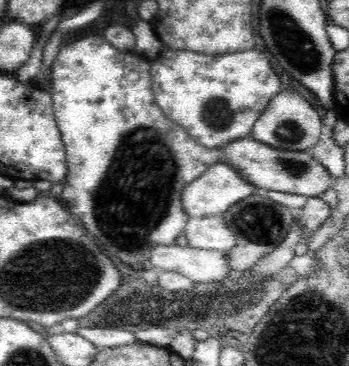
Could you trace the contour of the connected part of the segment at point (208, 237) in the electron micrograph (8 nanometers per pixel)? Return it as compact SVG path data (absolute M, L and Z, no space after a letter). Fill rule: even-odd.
M223 216L189 217L184 235L189 246L199 250L227 253L236 244L235 235L232 230L229 230Z

